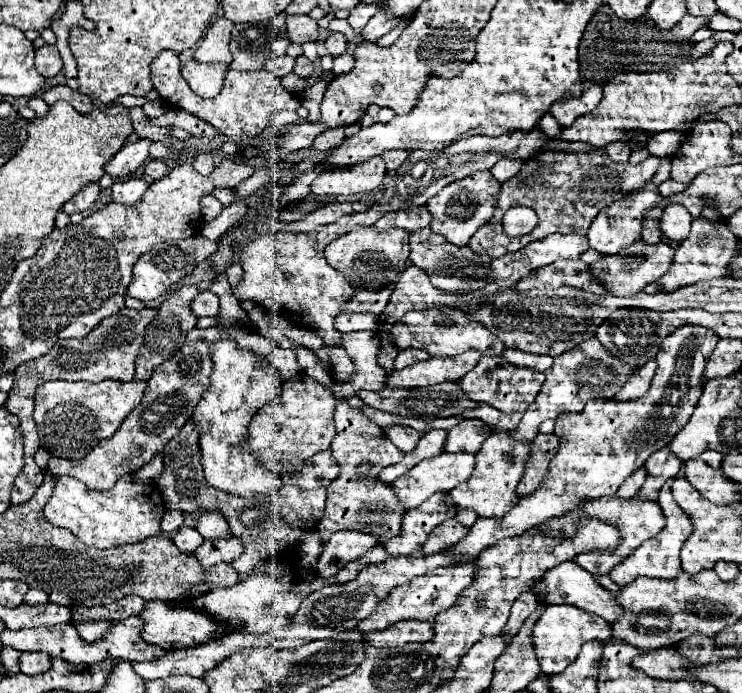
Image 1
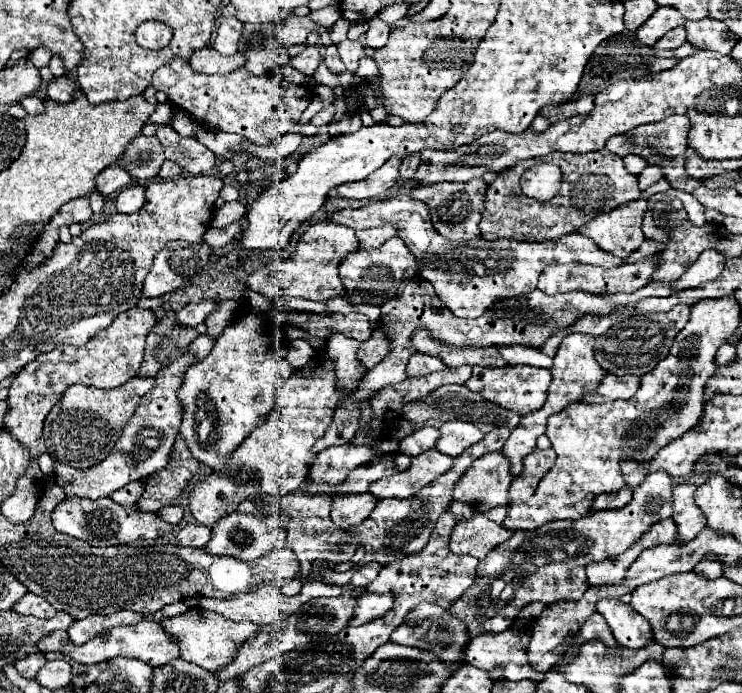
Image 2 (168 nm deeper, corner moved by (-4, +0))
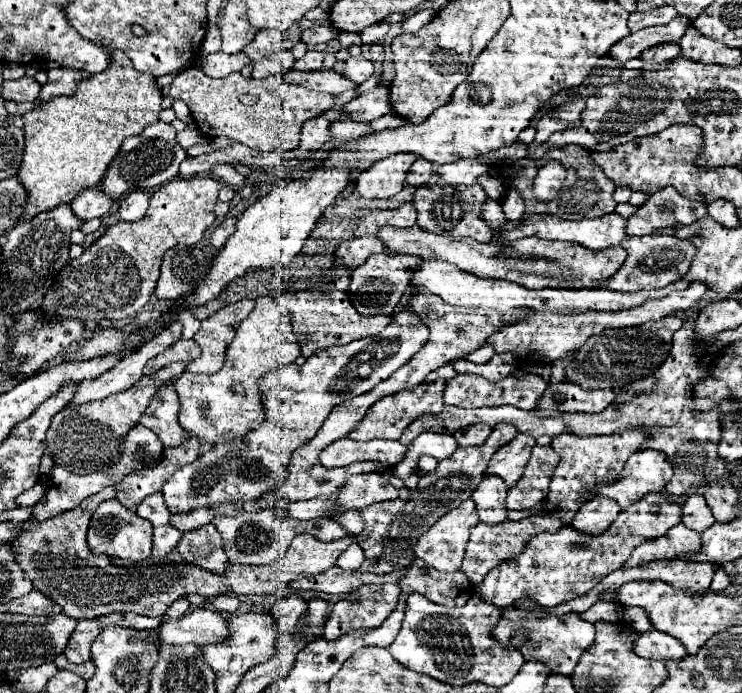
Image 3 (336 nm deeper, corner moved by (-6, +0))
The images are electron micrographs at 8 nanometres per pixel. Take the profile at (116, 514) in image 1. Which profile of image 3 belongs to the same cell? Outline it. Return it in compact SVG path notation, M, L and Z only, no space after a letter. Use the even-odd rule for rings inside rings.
M119 500L101 502L95 514L91 516L91 524L87 530L87 544L93 552L141 562L151 556L151 542L153 542L153 524L137 514L131 514Z

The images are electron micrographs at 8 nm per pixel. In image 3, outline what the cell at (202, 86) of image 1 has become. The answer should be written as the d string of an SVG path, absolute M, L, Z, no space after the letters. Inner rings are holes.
M215 52L215 54L201 56L201 70L209 78L225 78L233 72L241 72L245 64L249 64L249 58L243 52L239 54Z

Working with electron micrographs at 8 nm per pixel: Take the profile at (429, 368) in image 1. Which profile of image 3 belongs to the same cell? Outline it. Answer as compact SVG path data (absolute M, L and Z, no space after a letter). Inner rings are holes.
M442 378L437 379L432 383L421 383L411 390L401 390L401 392L395 392L395 394L389 394L389 396L383 396L379 402L375 402L363 422L349 434L351 440L359 440L359 442L365 442L365 440L373 440L373 438L391 438L391 440L399 440L403 430L419 416L423 414L439 414L444 408L443 395L445 390L446 381Z

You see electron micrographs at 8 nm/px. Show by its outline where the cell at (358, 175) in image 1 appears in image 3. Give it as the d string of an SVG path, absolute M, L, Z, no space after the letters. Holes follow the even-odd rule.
M415 154L387 156L355 180L355 190L363 198L391 198L407 184L405 174L415 160Z

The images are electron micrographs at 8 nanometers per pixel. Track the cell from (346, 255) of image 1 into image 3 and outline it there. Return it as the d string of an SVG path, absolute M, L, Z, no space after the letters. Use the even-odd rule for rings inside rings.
M371 254L363 266L357 266L351 272L351 284L349 284L349 294L355 298L353 306L359 314L383 314L391 316L395 312L395 306L399 304L401 296L407 292L415 270L421 266L419 256L401 256L401 254ZM381 296L385 302L363 302L361 298L373 298Z

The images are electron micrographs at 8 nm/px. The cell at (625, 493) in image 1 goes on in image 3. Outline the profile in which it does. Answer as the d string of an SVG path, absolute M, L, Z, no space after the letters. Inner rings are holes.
M595 496L587 502L587 506L583 506L583 510L579 510L579 514L575 514L571 526L587 534L601 534L603 530L607 530L607 526L611 526L619 512L621 506L617 502L605 496Z

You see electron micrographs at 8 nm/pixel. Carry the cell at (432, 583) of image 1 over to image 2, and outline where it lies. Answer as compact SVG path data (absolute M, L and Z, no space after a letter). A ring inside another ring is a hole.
M361 592L357 596L355 608L353 608L353 618L349 626L361 626L365 622L371 622L373 618L381 618L381 614L389 612L393 608L395 598L391 594L371 594L371 592Z

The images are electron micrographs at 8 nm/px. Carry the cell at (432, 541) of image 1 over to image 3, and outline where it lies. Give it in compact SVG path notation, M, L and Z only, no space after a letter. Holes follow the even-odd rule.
M547 514L529 516L519 522L509 522L509 520L501 522L501 524L479 522L477 526L471 528L471 538L467 542L467 552L465 552L461 570L467 574L467 578L471 578L473 584L479 584L487 576L487 572L491 568L495 568L501 560L507 560L507 558L513 558L515 554L519 554L531 536L535 536L539 532L555 532L555 530L559 530L559 526L561 526L559 518L551 518Z

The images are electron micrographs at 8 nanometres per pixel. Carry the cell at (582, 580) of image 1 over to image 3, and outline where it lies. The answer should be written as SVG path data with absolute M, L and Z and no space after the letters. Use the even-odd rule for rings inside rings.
M659 630L635 632L633 648L639 656L653 658L653 660L667 660L667 658L687 656L687 650L683 650L683 644L679 640L675 640L671 634L659 632Z

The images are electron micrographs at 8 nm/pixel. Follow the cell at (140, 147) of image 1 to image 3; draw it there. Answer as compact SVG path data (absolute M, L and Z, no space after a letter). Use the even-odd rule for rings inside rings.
M93 186L93 188L85 188L81 190L75 200L71 202L71 208L75 210L75 214L79 214L79 218L85 222L89 218L99 218L103 214L107 214L111 208L113 208L113 200L99 188L99 186Z

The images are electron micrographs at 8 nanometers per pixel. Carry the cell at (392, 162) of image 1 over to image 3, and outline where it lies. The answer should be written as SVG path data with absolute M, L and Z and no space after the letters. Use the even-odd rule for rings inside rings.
M417 158L417 162L413 162L411 170L407 172L407 184L411 184L411 186L429 184L431 174L435 174L435 166L431 166L431 162L423 162Z

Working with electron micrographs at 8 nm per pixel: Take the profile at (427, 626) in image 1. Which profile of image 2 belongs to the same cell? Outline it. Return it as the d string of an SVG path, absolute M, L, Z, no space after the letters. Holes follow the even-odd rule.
M421 602L405 616L401 628L393 630L391 642L429 650L437 656L439 662L447 662L447 664L449 662L461 662L461 664L465 664L465 646L469 644L469 636L467 636L467 630L465 630L465 622L459 622L457 618L453 618L449 614L449 610L445 610L437 604Z

